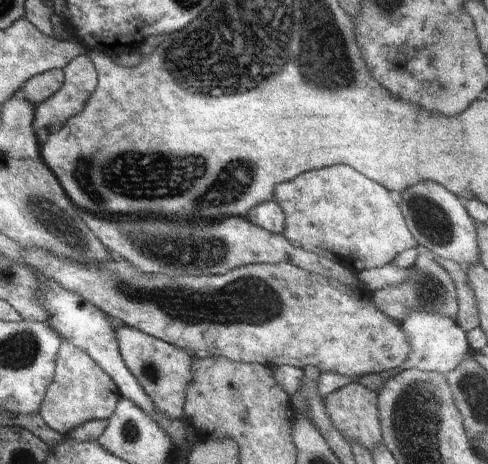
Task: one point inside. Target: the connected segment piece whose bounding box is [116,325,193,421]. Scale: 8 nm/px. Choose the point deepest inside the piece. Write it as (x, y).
(163, 370)

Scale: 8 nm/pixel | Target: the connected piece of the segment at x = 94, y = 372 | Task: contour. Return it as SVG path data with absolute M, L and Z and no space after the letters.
M62 339L55 362L55 375L45 392L40 416L48 423L50 428L66 436L71 428L78 426L80 423L95 420L108 420L109 416L112 416L121 395L121 392L118 390L116 384L114 384L112 378L110 378L88 354Z

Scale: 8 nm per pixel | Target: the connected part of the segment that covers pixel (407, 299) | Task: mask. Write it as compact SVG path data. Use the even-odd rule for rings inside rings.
M419 253L412 266L407 269L406 280L398 286L385 286L370 292L371 299L385 315L393 321L401 321L412 311L428 311L432 314L452 319L457 322L459 315L459 296L453 278L440 263L428 253Z

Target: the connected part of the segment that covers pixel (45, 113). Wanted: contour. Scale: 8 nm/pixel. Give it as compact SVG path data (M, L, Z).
M89 53L77 56L63 68L65 79L60 90L35 107L33 124L35 130L44 127L48 130L59 129L69 118L75 117L82 112L86 101L97 87L97 72L90 55Z

